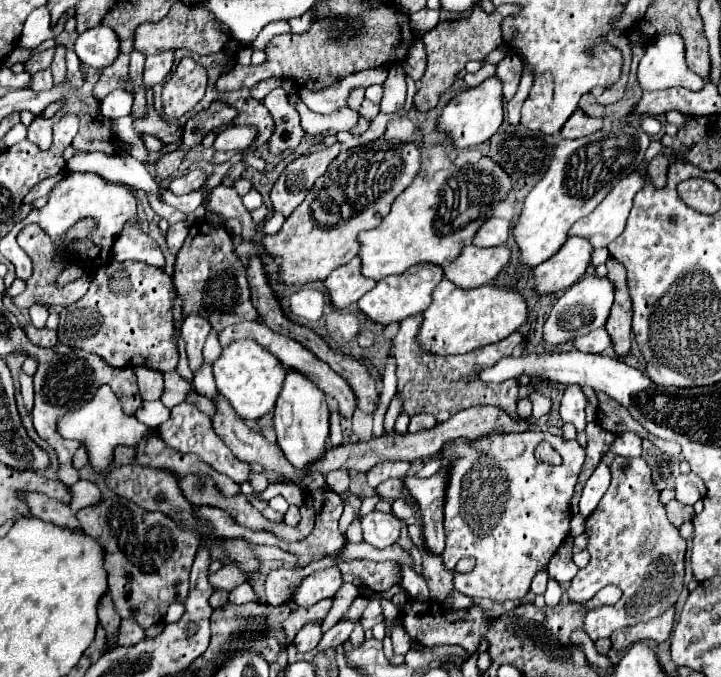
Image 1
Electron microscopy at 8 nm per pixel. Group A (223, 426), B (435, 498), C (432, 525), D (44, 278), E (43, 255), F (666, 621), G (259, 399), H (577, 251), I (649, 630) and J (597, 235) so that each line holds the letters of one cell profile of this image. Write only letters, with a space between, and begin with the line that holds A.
A
B C
D E
F I
G
H
J

